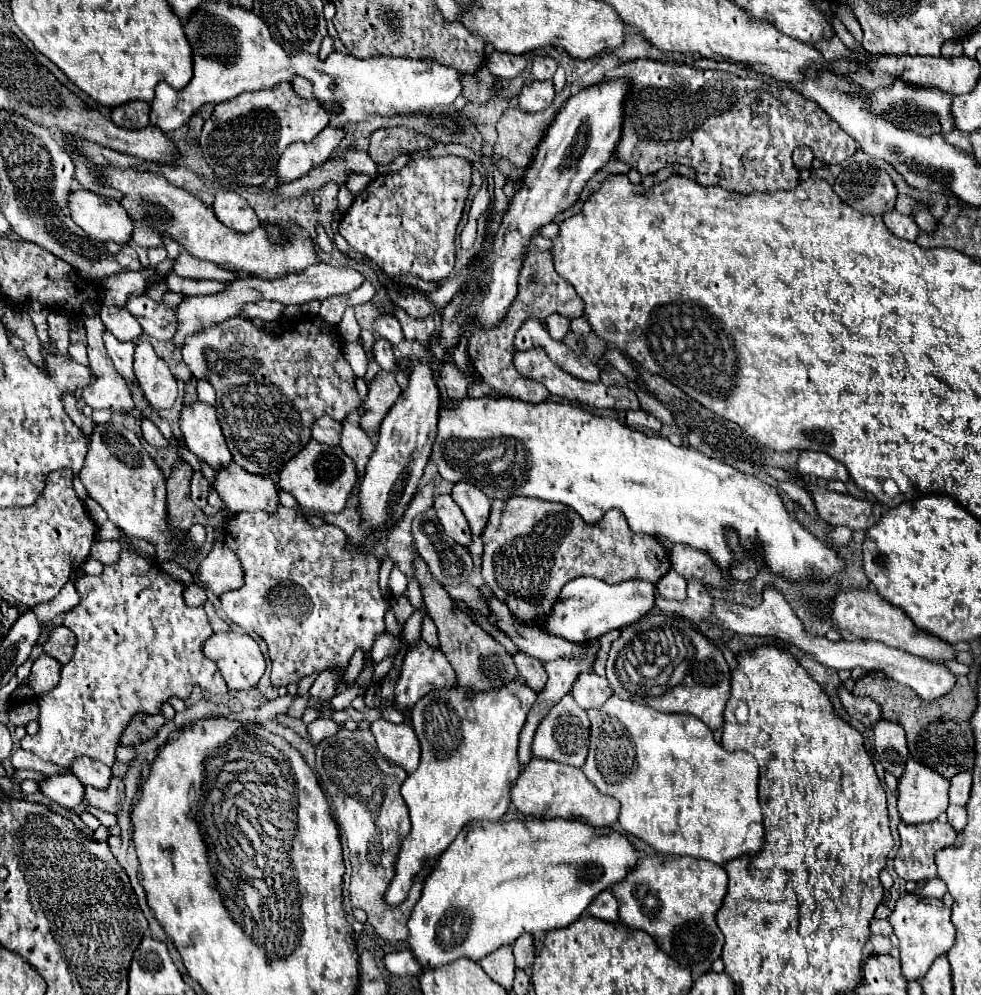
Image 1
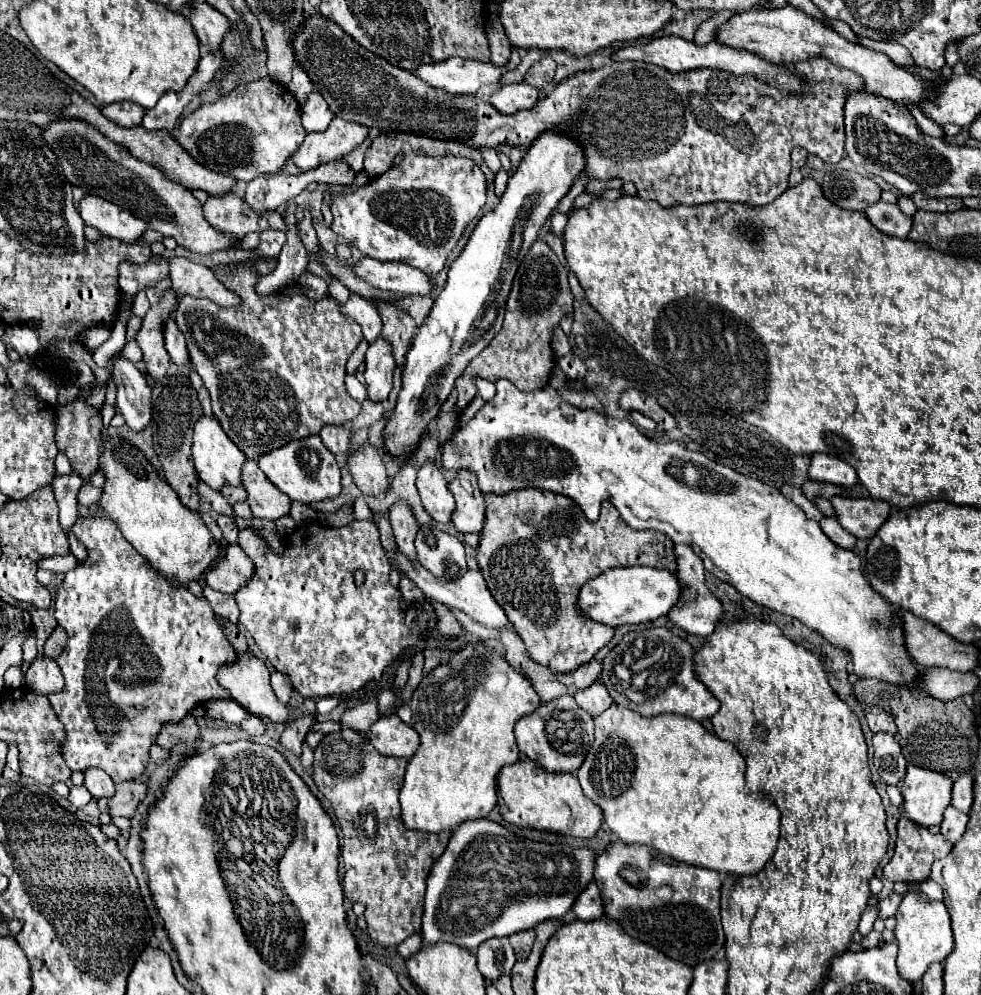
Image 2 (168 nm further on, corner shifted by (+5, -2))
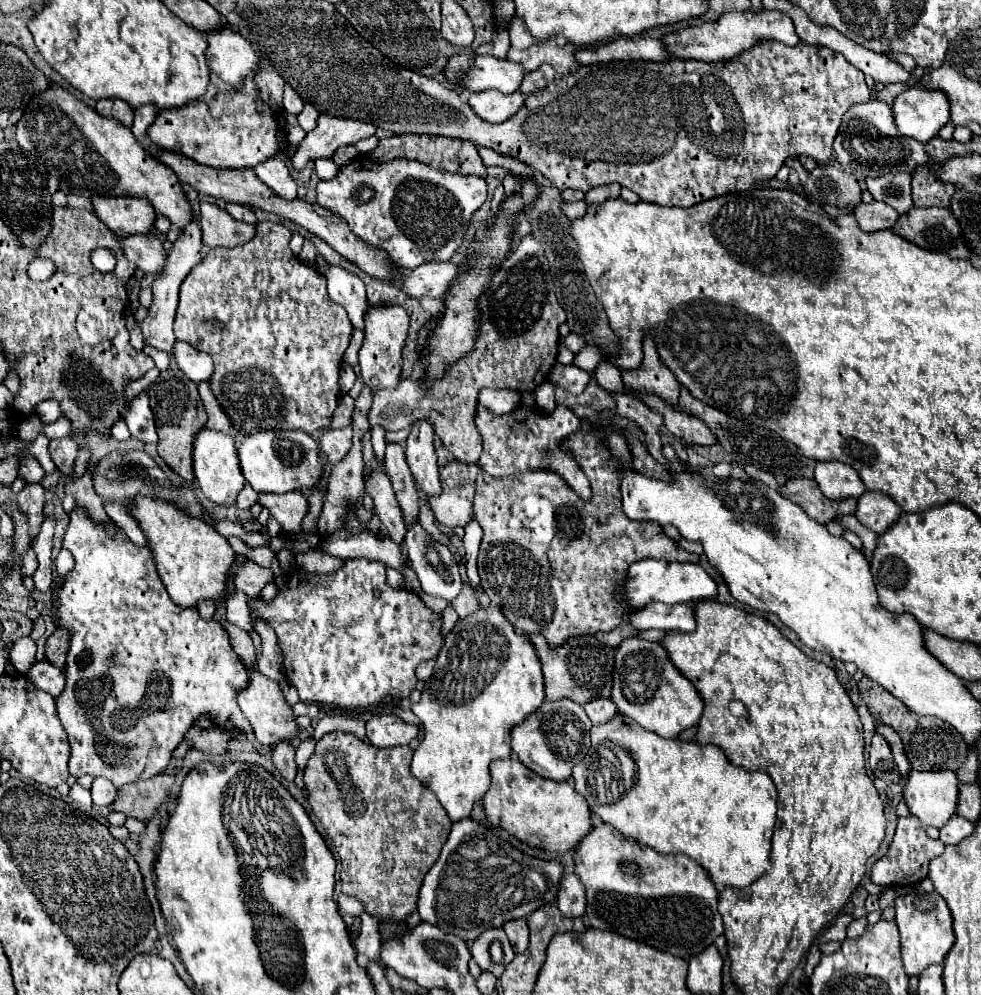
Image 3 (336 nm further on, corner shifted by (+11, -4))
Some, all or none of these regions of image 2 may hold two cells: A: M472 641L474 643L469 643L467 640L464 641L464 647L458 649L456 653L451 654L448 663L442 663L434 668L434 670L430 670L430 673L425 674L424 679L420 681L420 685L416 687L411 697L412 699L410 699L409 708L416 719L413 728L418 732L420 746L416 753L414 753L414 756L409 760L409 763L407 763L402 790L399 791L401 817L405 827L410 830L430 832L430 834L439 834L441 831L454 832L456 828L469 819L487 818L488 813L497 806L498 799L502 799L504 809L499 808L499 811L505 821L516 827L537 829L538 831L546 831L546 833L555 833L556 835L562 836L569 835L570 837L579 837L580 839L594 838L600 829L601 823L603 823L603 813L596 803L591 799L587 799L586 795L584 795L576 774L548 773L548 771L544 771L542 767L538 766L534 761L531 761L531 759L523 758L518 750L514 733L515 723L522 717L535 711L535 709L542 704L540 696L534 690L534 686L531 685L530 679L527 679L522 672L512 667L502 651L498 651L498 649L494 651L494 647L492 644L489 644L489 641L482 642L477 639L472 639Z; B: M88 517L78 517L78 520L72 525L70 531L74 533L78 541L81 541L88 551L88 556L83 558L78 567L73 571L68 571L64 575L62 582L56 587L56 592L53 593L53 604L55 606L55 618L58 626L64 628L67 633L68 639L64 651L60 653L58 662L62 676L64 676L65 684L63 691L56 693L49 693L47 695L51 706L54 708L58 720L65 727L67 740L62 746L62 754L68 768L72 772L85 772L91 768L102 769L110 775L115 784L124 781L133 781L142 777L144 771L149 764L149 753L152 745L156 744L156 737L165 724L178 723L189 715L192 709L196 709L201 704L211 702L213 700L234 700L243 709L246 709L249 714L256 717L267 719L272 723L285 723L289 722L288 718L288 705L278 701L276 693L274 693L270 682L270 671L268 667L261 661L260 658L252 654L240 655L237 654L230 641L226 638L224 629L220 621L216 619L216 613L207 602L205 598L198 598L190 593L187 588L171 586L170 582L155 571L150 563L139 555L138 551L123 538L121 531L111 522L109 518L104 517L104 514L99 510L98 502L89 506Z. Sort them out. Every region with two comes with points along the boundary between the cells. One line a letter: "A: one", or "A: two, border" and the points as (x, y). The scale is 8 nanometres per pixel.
A: two, border (521, 757), (510, 764), (506, 764), (497, 773), (496, 792), (499, 798)
B: two, border (237, 654), (233, 663), (223, 665), (216, 674), (216, 679), (229, 692), (232, 699)

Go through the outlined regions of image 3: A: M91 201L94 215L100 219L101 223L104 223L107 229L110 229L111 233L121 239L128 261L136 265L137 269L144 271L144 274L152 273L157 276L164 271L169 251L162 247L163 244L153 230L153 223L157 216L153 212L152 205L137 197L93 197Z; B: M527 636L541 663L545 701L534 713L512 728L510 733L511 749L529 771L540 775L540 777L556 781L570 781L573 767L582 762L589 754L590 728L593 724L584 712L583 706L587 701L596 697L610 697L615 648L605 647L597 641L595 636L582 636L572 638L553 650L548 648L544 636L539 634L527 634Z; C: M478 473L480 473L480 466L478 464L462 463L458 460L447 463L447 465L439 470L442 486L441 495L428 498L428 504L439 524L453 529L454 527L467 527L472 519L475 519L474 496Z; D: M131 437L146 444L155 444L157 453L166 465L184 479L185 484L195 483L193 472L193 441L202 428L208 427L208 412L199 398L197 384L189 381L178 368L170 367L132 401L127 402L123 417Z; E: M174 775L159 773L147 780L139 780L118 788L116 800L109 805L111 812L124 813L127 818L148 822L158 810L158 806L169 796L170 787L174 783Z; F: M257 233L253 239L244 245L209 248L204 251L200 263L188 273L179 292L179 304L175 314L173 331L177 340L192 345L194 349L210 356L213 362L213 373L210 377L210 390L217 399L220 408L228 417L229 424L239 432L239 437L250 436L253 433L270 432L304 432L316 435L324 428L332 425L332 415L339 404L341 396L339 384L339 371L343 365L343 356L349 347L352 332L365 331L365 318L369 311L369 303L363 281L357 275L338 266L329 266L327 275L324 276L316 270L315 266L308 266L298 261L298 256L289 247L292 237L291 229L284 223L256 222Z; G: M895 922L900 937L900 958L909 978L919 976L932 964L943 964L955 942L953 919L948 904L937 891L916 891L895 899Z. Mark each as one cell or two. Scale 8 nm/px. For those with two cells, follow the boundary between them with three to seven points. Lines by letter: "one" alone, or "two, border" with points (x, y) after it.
A: two, border (152, 230), (125, 236), (121, 239)
B: two, border (545, 700), (550, 701), (566, 697), (582, 706)
C: one
D: two, border (146, 391), (157, 437), (156, 444)
E: one
F: two, border (325, 276), (327, 293), (344, 309), (355, 329)
G: one

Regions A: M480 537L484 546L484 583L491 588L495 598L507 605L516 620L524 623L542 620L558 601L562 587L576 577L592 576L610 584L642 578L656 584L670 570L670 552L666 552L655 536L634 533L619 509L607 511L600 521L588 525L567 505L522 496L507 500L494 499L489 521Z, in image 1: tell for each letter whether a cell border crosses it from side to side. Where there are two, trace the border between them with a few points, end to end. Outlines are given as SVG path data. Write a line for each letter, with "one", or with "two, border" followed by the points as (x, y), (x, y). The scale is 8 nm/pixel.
A: one

